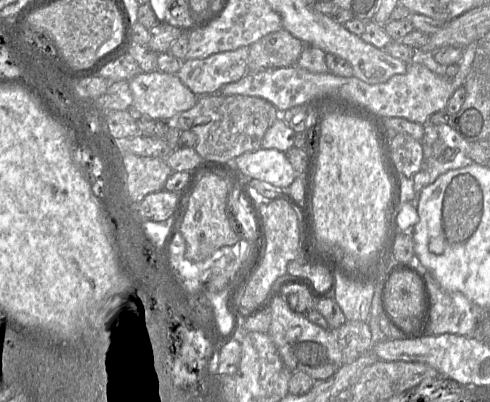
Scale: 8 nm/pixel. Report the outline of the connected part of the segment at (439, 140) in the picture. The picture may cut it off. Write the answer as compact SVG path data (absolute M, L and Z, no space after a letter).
M424 125L421 139L423 159L420 170L412 176L417 194L449 170L466 167L473 162L468 157L469 142L449 125Z

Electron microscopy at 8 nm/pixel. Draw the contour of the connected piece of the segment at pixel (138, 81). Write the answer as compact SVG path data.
M159 70L140 72L129 81L129 85L131 110L135 115L172 122L198 102L198 96L177 75Z

